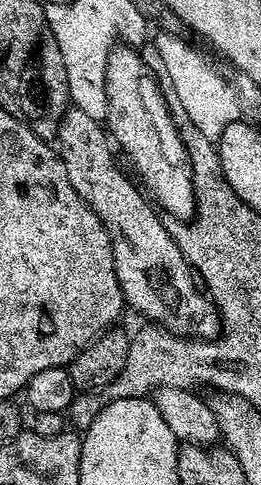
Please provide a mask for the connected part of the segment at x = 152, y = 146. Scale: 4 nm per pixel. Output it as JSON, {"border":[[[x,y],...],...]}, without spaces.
{"border":[[[127,44],[122,48],[112,50],[107,61],[106,129],[117,143],[118,149],[123,149],[131,157],[131,162],[139,173],[138,181],[146,187],[150,197],[160,207],[163,205],[170,217],[190,220],[195,217],[195,193],[187,149],[179,139],[178,130],[163,130],[171,122],[171,113],[167,110],[167,101],[163,98],[156,75],[151,75],[150,68],[143,63],[143,58],[135,51],[138,49],[134,45]]]}

